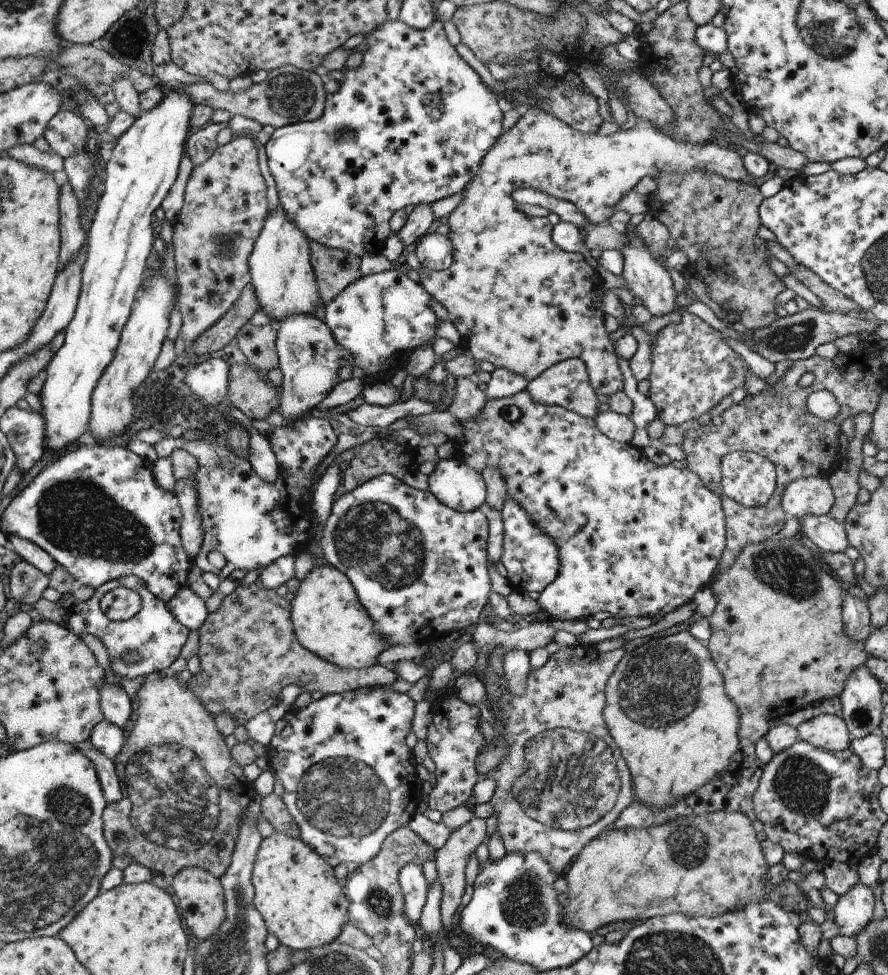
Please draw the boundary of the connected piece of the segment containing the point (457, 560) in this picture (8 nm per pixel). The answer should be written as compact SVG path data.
M383 474L370 479L367 483L355 488L354 491L346 491L338 500L334 501L319 545L323 552L323 558L351 580L360 604L367 609L368 616L375 621L376 632L387 641L388 648L396 645L406 646L410 645L410 642L414 642L418 632L424 628L440 632L440 634L446 634L446 632L460 632L462 634L464 630L475 625L472 622L478 622L478 616L480 616L482 608L488 604L488 596L490 596L488 523L490 523L488 516L480 509L467 513L452 510L448 508L448 505L442 504L430 491L412 488L401 481L399 477Z

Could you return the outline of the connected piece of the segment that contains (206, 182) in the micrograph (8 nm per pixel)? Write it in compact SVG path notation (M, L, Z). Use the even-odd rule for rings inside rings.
M238 135L227 144L218 145L214 154L212 154L206 162L199 165L196 164L194 170L191 172L188 182L186 183L184 206L181 208L178 216L176 216L173 226L173 247L175 250L177 283L179 285L178 300L183 322L180 335L182 335L183 338L186 338L186 340L194 341L198 336L200 336L200 334L202 334L202 332L218 323L220 318L222 318L222 316L235 304L236 299L238 299L242 294L244 287L251 282L250 256L254 252L255 244L263 232L265 221L269 216L268 202L266 201L266 182L264 181L264 178L260 173L260 168L258 167L258 147L256 145L254 137L246 135ZM214 290L219 292L220 296L222 296L222 300L220 300L218 304L212 304L212 302L210 302L210 296Z

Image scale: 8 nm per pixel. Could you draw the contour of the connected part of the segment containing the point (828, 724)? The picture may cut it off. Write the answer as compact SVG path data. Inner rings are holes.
M830 713L801 722L796 730L800 741L839 754L850 748L852 741L844 719Z

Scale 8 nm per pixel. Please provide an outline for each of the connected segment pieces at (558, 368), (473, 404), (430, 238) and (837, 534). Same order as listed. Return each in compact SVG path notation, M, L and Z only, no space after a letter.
M580 359L563 360L562 363L547 368L542 375L528 383L526 390L534 400L545 405L562 406L591 419L600 414L599 406L602 404L598 401L598 394L589 381L585 364Z
M455 378L455 393L447 410L458 421L477 417L479 412L483 411L486 403L487 397L478 387L475 378Z
M430 230L417 243L415 256L422 267L433 271L446 270L453 263L453 244L446 235Z
M806 515L799 519L800 533L817 548L818 551L843 553L849 546L845 526L828 515Z

